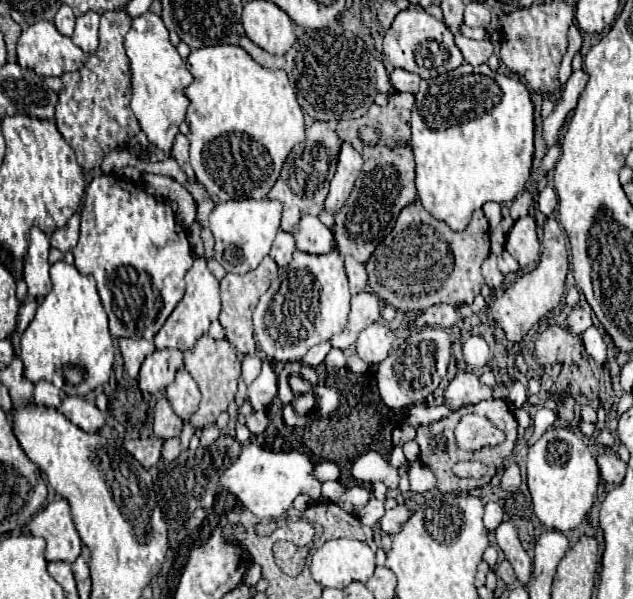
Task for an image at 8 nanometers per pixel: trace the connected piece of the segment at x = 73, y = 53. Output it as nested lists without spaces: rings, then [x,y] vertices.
[[[47,20],[31,24],[27,30],[23,30],[19,44],[17,44],[17,56],[19,56],[19,64],[23,68],[31,68],[43,78],[45,76],[63,76],[65,72],[75,72],[87,60],[87,54],[79,46],[75,46],[71,42],[71,38],[59,34],[55,24],[47,22]]]

